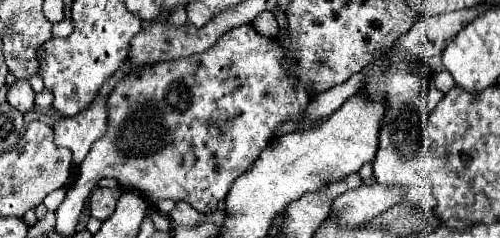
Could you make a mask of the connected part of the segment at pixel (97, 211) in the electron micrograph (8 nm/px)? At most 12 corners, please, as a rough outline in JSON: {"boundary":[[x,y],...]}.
{"boundary":[[96,187],[90,195],[92,217],[106,221],[120,189]]}

